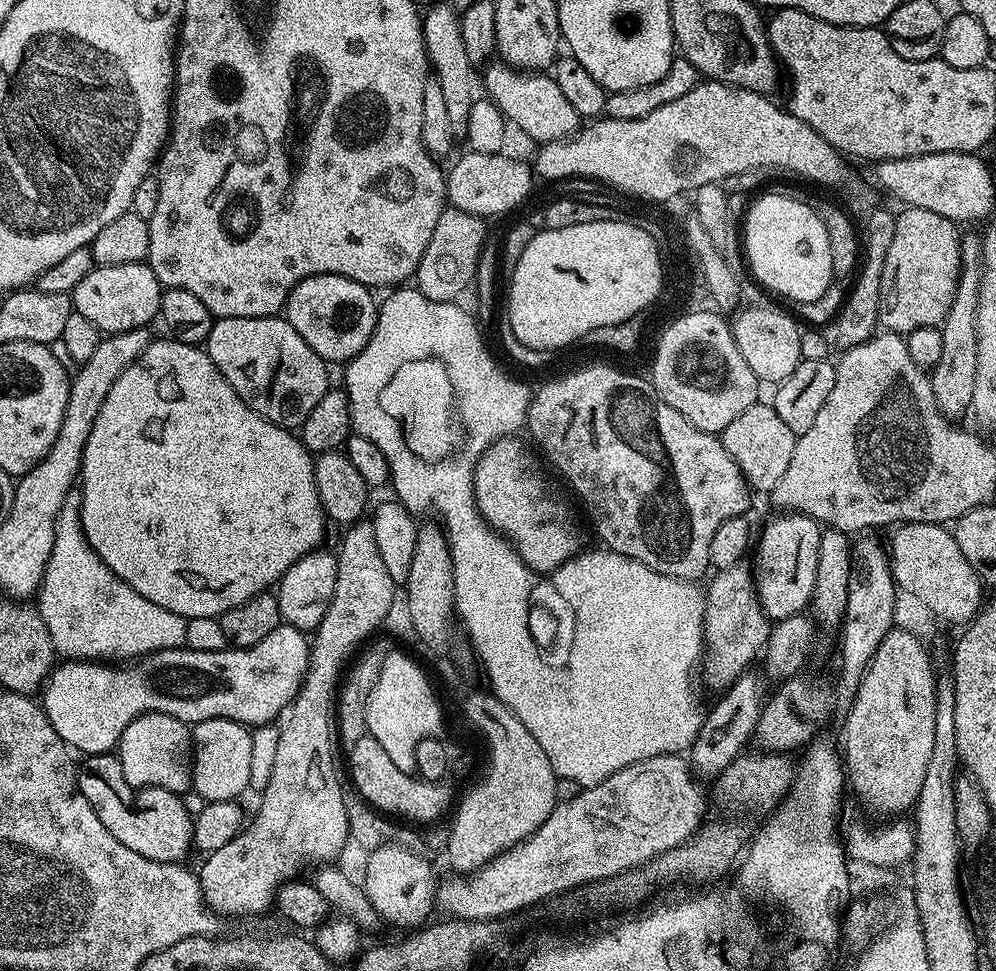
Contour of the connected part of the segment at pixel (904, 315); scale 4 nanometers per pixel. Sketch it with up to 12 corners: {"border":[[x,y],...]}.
{"border":[[905,207],[880,283],[881,329],[943,324],[957,221]]}

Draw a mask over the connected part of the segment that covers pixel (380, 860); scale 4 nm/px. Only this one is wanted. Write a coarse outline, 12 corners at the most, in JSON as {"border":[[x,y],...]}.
{"border":[[371,849],[362,887],[381,921],[404,930],[436,908],[427,855]]}

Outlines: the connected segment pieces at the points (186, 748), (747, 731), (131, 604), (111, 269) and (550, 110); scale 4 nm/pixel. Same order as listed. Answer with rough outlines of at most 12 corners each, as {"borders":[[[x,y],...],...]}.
{"borders":[[[145,712],[118,759],[132,788],[192,788],[193,729]],[[744,672],[690,749],[697,777],[720,776],[755,737],[770,692]],[[66,494],[38,607],[64,658],[132,662],[188,621],[122,582]],[[146,262],[93,267],[70,293],[101,334],[148,328],[162,285]],[[503,62],[487,99],[537,145],[569,139],[581,117],[551,75]]]}

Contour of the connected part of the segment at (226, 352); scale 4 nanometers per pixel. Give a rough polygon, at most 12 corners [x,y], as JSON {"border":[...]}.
{"border":[[280,316],[219,317],[208,356],[264,420],[299,429],[329,365]]}

